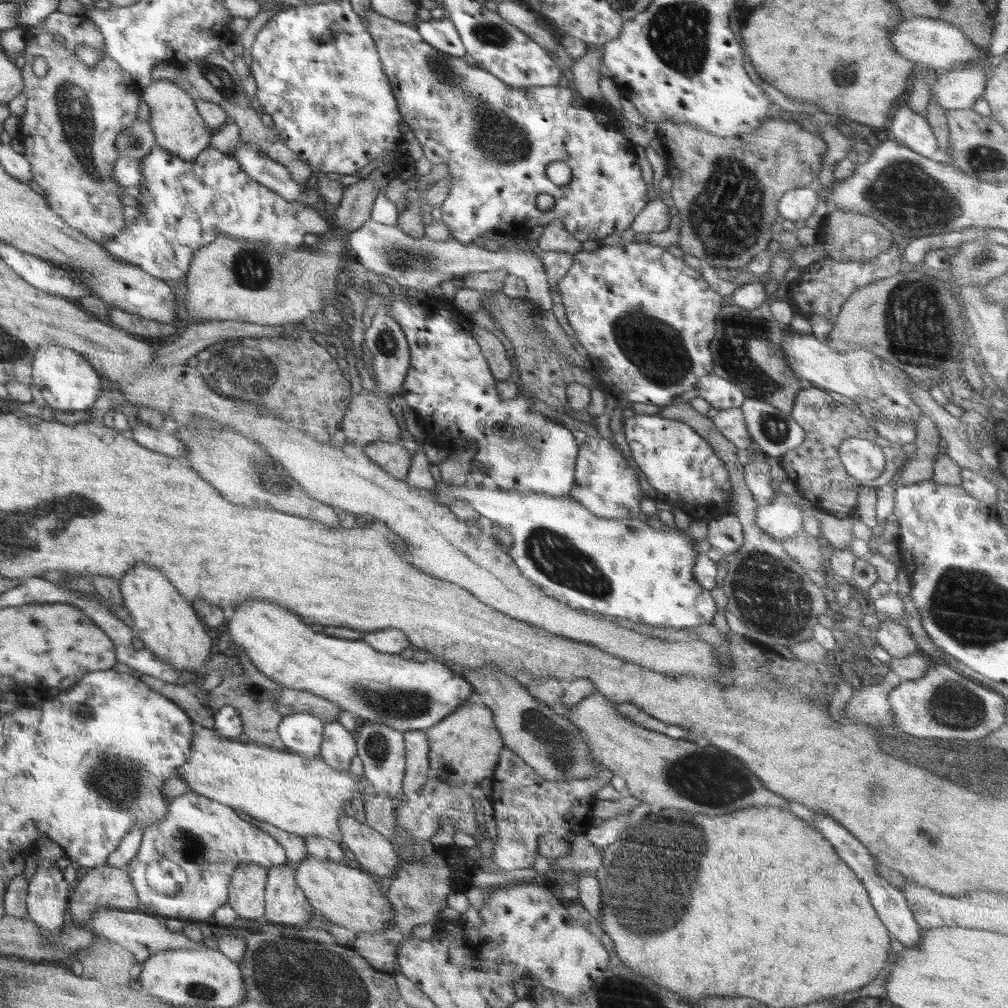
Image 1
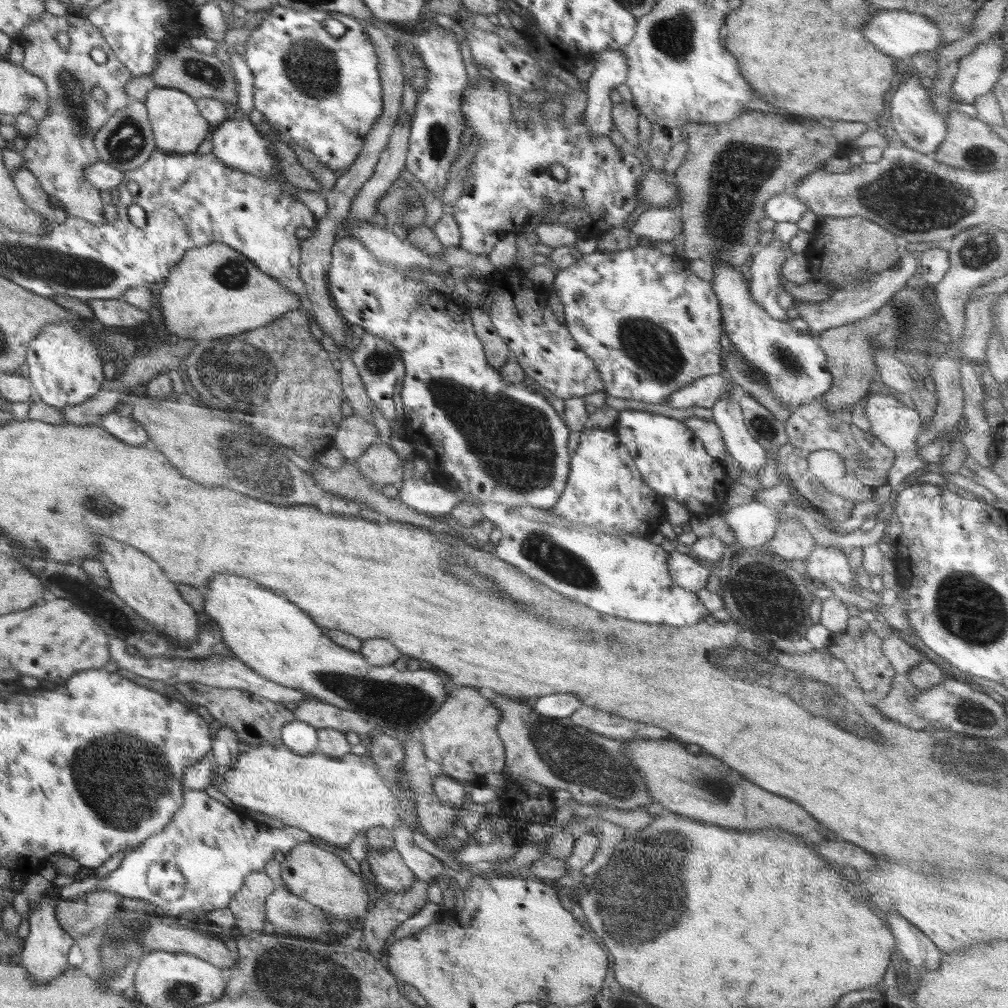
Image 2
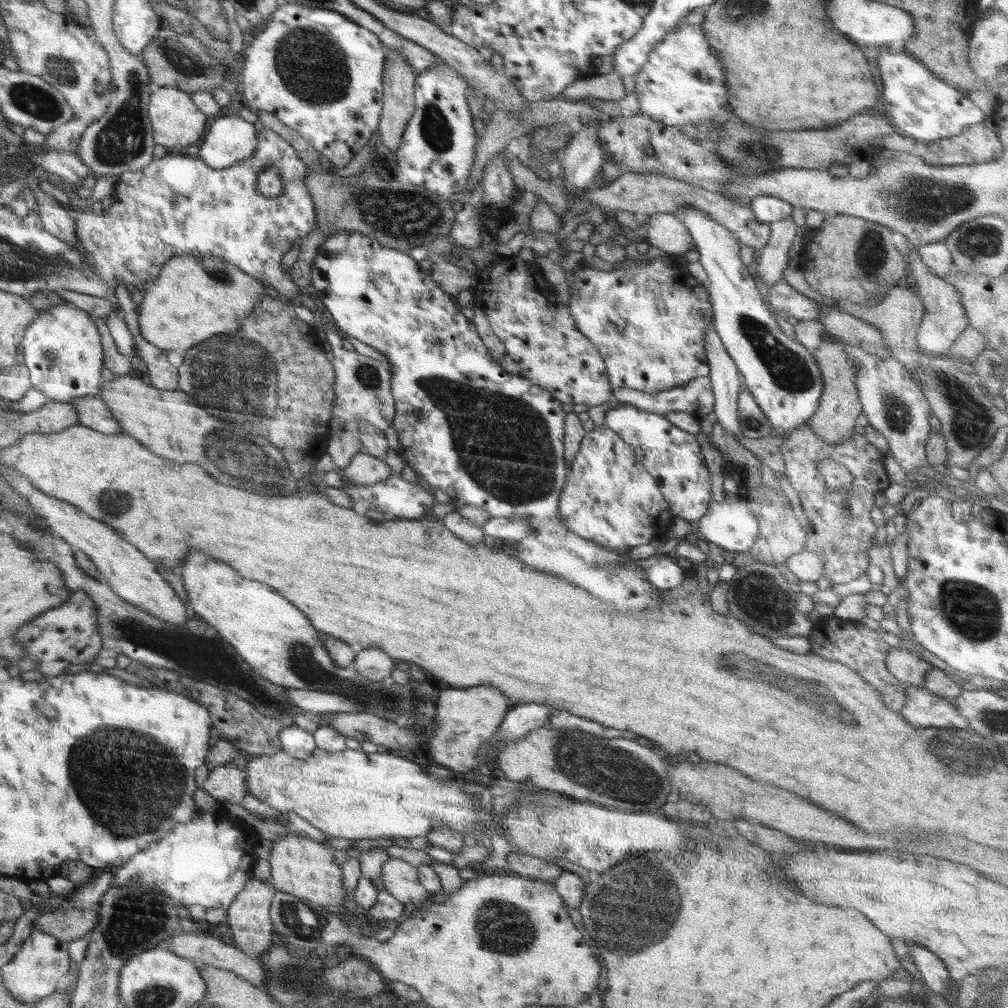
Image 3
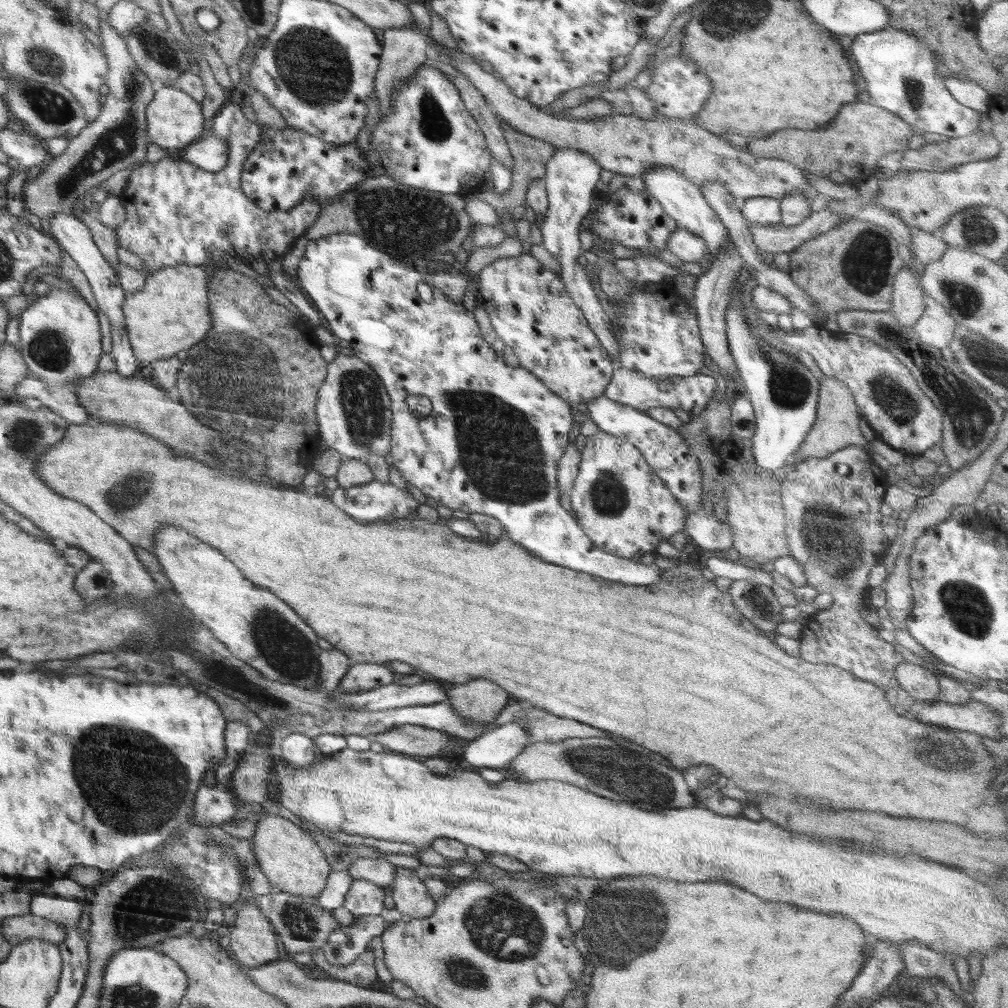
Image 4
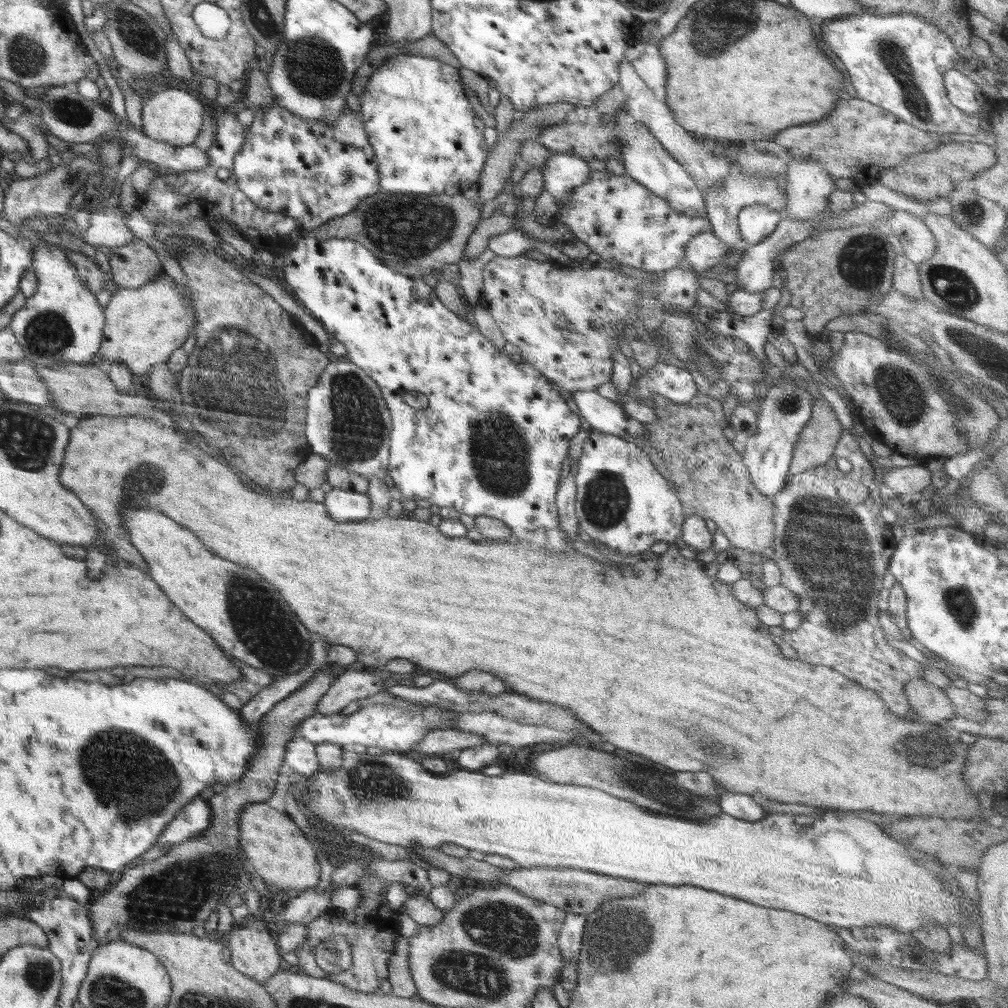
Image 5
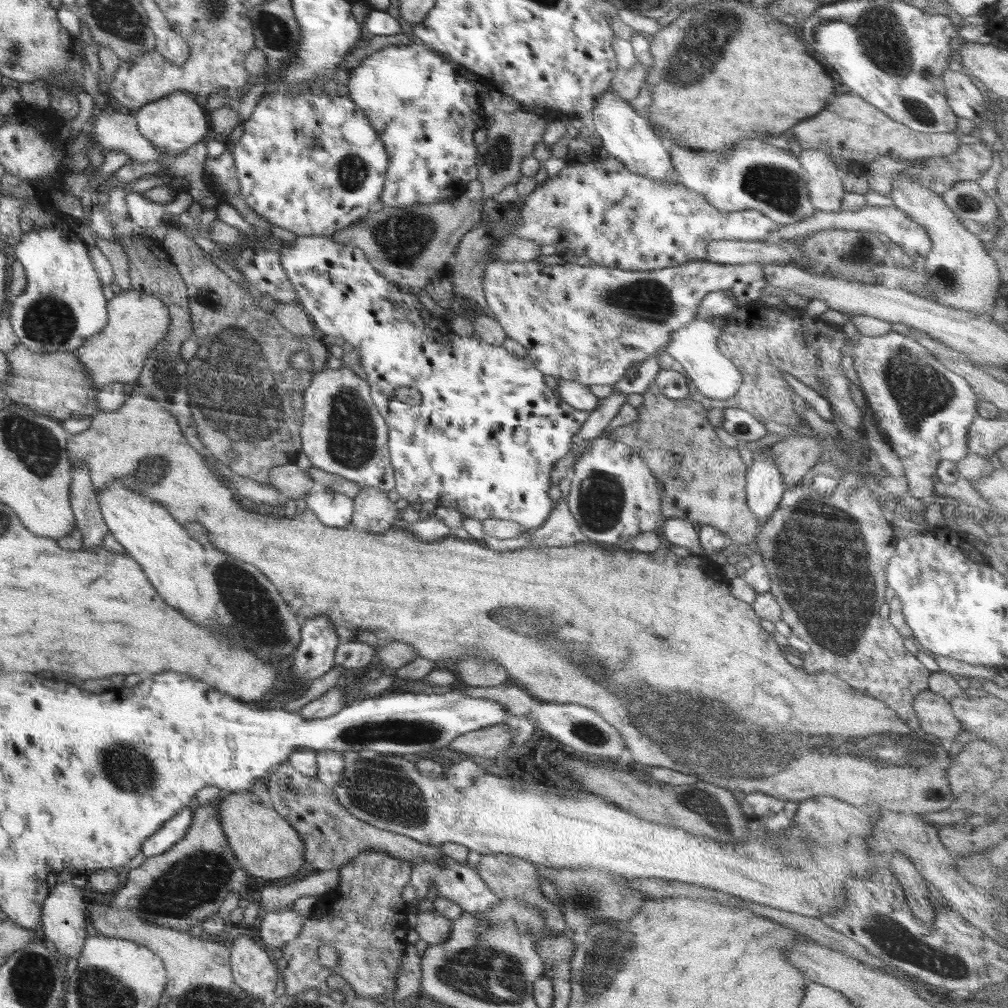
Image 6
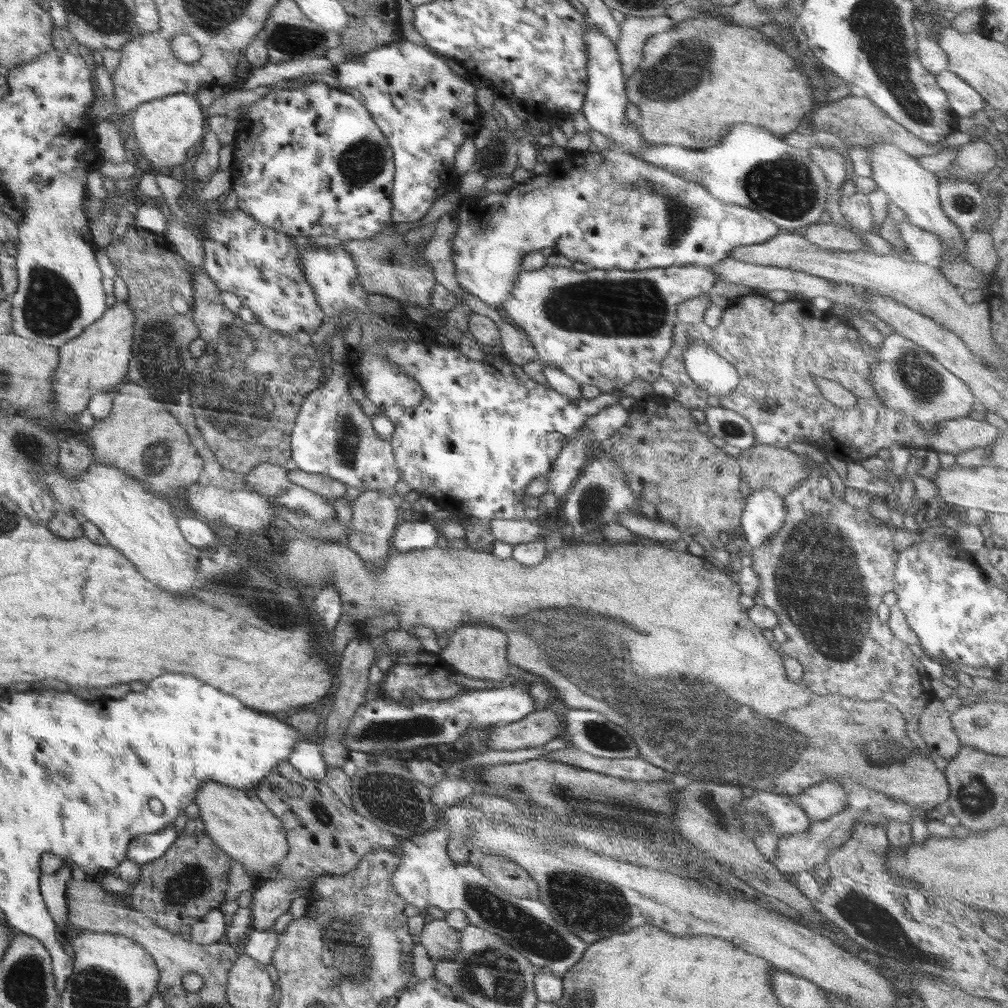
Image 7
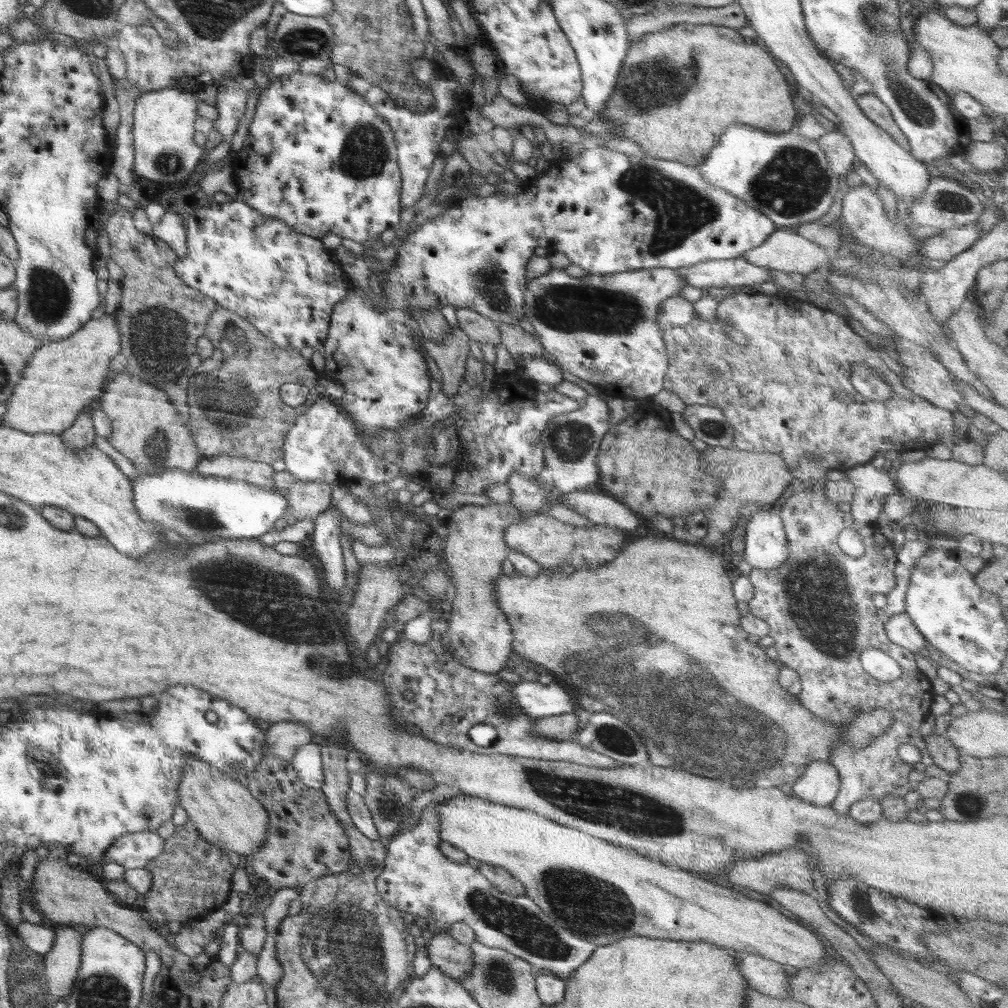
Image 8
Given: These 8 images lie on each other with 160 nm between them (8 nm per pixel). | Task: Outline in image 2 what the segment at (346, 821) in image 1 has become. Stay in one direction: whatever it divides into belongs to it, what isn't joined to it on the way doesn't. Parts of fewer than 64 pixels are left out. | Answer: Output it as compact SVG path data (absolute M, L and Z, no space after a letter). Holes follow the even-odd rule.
M367 846L366 860L370 872L383 891L404 893L414 885L414 874L394 849L370 849Z

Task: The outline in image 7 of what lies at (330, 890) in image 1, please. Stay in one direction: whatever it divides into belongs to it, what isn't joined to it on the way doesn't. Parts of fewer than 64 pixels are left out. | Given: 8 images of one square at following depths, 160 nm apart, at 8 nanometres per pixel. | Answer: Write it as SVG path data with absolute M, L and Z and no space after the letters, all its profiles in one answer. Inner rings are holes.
M204 781L198 787L193 802L198 805L199 818L207 830L207 835L212 839L212 843L228 854L234 862L240 863L244 868L256 873L268 874L274 870L276 864L286 858L290 848L283 826L281 826L281 820L268 810L268 807L257 797L253 788L237 789L219 782Z

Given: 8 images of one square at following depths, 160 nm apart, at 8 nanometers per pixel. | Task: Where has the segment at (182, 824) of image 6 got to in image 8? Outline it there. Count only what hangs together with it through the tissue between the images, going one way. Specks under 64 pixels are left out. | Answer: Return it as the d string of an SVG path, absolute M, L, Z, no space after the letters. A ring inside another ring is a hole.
M156 831L128 833L120 836L120 839L116 840L115 846L108 849L108 852L102 858L102 863L115 862L121 864L127 870L145 868L148 862L156 860L162 852L164 852L164 839Z

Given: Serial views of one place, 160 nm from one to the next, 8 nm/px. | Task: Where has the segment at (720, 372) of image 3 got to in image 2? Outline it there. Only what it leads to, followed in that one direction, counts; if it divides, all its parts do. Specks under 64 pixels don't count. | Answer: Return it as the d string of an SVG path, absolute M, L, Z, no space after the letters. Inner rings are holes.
M722 396L711 409L714 423L722 432L725 450L740 462L742 469L756 477L767 462L766 450L748 433L738 401Z

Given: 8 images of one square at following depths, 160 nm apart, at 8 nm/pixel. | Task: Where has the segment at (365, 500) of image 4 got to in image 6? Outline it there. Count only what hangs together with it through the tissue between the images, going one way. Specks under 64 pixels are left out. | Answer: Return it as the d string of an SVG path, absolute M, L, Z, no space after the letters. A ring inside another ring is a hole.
M318 488L306 493L303 499L306 509L314 512L322 524L334 528L350 525L354 500L346 494Z

